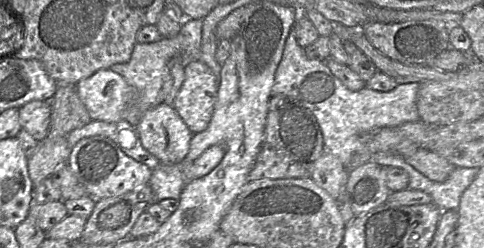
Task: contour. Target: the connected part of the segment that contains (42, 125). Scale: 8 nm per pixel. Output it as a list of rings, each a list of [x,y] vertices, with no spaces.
[[[30,101],[19,110],[19,122],[23,130],[35,140],[44,140],[50,128],[51,109],[46,101]]]

